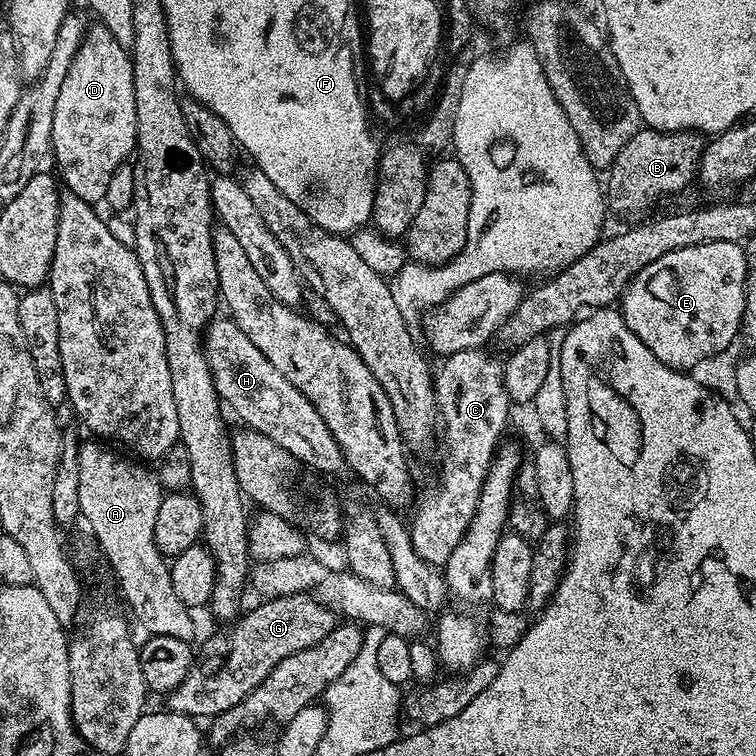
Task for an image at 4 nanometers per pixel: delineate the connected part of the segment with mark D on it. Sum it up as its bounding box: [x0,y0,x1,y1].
[51,26,137,206]

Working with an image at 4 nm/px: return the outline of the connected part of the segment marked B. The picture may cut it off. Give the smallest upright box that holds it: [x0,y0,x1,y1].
[606,126,706,218]

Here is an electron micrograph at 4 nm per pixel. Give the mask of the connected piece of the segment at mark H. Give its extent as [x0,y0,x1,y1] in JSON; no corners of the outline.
[203,319,349,476]

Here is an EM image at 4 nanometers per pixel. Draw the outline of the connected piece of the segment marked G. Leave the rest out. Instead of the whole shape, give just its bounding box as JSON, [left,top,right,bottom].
[167,592,338,718]

